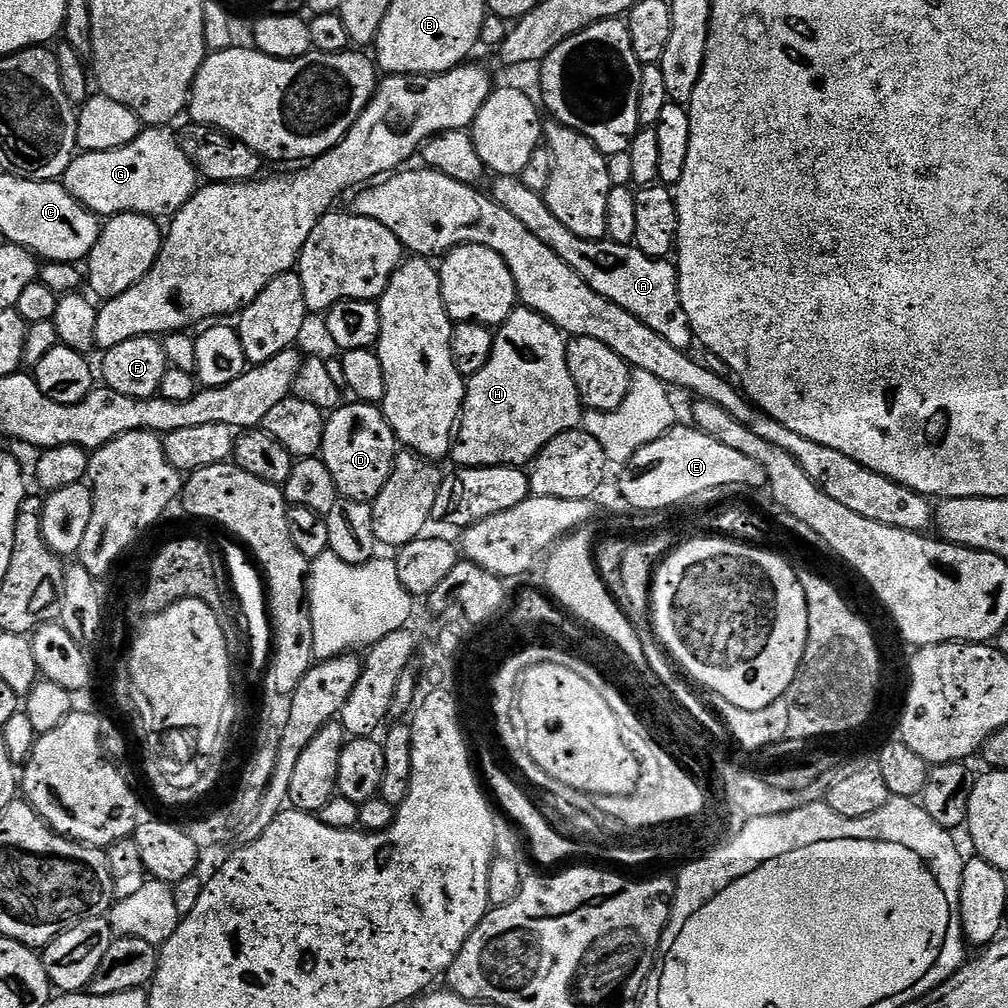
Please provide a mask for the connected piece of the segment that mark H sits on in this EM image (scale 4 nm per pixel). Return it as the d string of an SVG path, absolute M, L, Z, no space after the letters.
M517 306L510 314L510 318L506 318L506 322L495 329L494 335L496 341L492 347L490 362L486 362L486 366L482 366L482 370L478 370L478 374L474 374L467 381L463 415L459 419L458 435L455 437L454 447L450 453L451 459L456 459L455 463L461 468L481 468L482 466L502 466L503 464L513 466L531 465L537 454L546 446L546 442L558 438L558 434L569 432L571 428L579 428L582 424L582 401L578 390L574 386L574 378L570 374L568 340L565 333L561 332L558 326L551 324L542 314L523 306Z

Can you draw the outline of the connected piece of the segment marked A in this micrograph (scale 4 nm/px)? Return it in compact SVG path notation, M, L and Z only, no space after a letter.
M496 176L493 181L490 195L498 202L498 206L510 210L510 214L514 214L514 218L518 218L518 222L522 222L522 226L526 226L526 230L530 230L530 234L538 238L538 242L546 242L546 246L550 246L550 250L554 250L554 254L558 254L558 258L562 258L562 262L566 262L566 266L570 266L574 274L578 274L578 278L582 278L582 282L590 286L590 290L602 294L602 298L614 302L614 306L622 306L622 310L630 310L630 314L634 314L638 322L646 322L646 326L650 326L654 334L662 334L662 338L666 338L670 346L691 349L691 344L694 344L694 335L690 318L687 317L680 297L680 274L676 271L676 265L671 259L648 256L635 244L619 244L607 238L602 240L578 238L574 230L566 230L566 226L562 226L562 222L554 218L550 206L546 206L543 195L530 190L530 186L522 183L519 176Z

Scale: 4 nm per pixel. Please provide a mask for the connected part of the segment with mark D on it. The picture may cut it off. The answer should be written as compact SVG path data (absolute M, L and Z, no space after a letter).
M345 403L327 417L320 452L334 478L336 491L343 499L371 502L378 498L382 486L386 486L390 478L398 455L398 441L377 405L351 403Z

